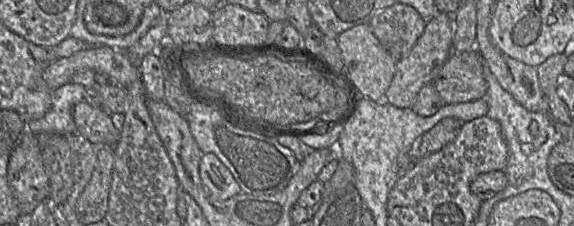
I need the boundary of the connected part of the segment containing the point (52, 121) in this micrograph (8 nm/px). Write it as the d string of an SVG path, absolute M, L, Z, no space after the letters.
M67 83L52 92L51 107L38 120L25 121L33 133L76 133L73 119L74 106L84 100L85 87Z

